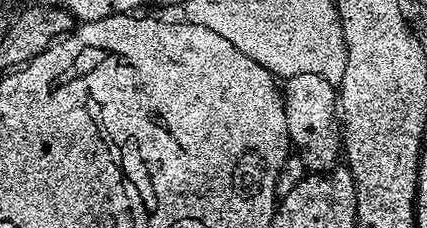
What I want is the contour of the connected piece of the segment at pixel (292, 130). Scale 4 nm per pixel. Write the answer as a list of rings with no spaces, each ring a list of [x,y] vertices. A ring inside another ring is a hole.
[[[299,73],[284,80],[281,94],[285,109],[286,131],[292,148],[312,174],[323,174],[338,166],[342,152],[342,134],[337,110],[337,89],[320,74]]]

